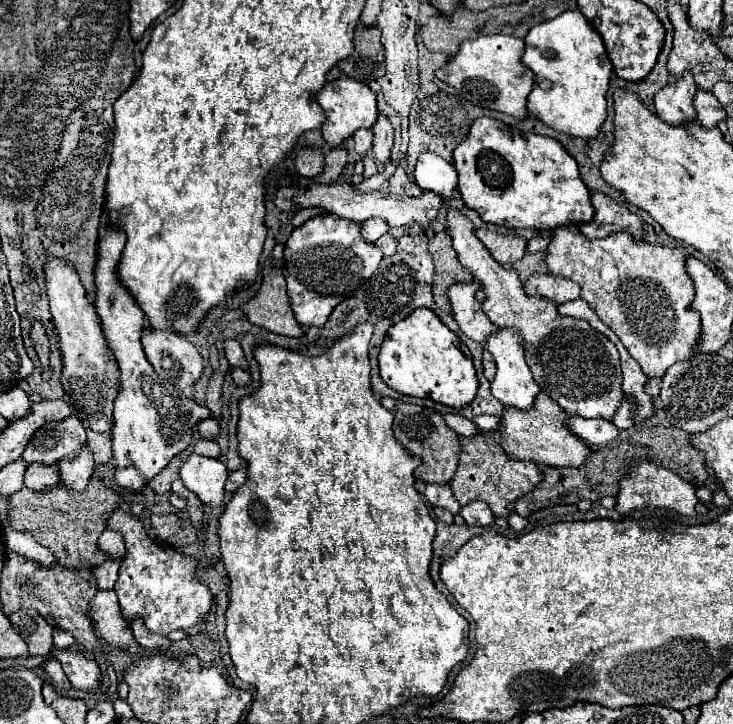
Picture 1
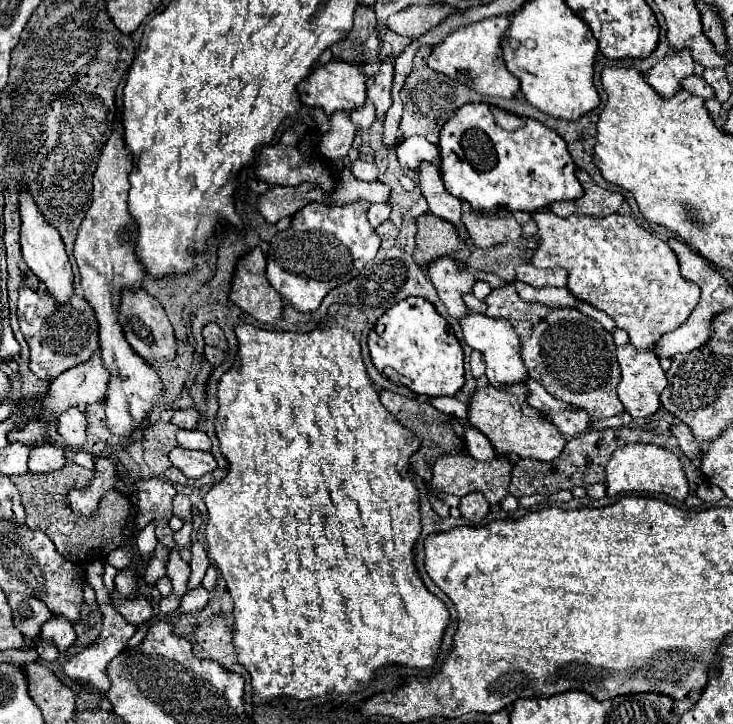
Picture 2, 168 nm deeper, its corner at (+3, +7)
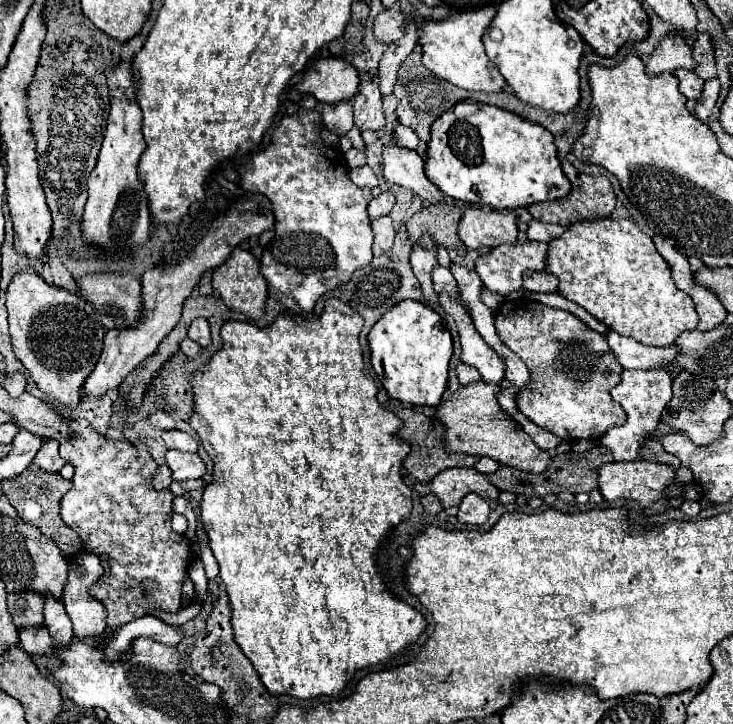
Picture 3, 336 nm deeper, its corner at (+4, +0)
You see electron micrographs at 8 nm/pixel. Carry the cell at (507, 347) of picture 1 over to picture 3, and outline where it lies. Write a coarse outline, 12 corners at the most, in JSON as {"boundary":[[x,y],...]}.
{"boundary":[[448,294],[442,308],[454,318],[462,362],[482,380],[500,384],[506,362],[476,332],[470,314]]}

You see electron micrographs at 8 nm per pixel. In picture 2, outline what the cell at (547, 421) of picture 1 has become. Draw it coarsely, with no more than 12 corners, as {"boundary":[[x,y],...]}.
{"boundary":[[523,383],[477,389],[465,423],[497,455],[553,461],[565,439]]}

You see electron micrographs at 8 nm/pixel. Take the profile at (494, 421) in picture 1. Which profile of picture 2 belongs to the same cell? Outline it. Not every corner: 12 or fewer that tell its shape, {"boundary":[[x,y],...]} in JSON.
{"boundary":[[437,397],[429,401],[435,409],[467,417],[467,403],[457,397]]}

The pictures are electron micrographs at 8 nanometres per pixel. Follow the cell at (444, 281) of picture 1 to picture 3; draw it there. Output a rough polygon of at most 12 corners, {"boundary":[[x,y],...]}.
{"boundary":[[426,206],[408,222],[418,244],[426,234],[436,246],[467,248],[458,236],[456,206]]}

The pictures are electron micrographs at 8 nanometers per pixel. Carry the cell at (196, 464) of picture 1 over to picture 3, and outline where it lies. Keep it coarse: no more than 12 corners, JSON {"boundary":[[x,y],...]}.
{"boundary":[[166,452],[172,478],[202,478],[206,464],[198,454]]}

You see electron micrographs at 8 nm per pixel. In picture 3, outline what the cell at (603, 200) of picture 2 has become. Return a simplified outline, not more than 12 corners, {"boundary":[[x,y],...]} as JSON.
{"boundary":[[568,160],[572,194],[528,206],[534,220],[570,226],[606,218],[616,206],[604,176],[586,176]]}

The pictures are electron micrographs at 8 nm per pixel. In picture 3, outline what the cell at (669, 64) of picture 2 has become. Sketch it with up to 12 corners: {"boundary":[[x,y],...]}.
{"boundary":[[672,34],[646,60],[646,74],[694,70],[692,48]]}

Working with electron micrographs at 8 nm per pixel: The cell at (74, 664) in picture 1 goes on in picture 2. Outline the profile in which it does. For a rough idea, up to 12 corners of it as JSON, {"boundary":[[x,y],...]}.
{"boundary":[[53,615],[41,637],[67,653],[77,633],[73,623]]}

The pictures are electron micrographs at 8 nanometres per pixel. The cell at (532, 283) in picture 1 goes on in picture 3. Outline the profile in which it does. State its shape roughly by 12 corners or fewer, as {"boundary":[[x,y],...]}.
{"boundary":[[550,272],[522,274],[528,292],[558,292]]}

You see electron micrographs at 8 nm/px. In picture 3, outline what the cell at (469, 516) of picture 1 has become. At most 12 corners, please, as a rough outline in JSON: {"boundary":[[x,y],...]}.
{"boundary":[[470,492],[460,504],[458,522],[480,526],[490,504]]}

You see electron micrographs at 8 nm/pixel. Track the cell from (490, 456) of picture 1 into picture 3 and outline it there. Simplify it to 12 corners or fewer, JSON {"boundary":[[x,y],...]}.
{"boundary":[[474,468],[442,470],[430,484],[416,484],[444,508],[478,492],[494,504],[500,496],[490,476]]}

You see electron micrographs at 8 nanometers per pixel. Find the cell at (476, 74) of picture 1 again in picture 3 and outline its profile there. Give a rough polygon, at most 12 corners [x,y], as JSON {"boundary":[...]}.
{"boundary":[[486,6],[420,28],[424,66],[458,88],[502,92],[484,52]]}

